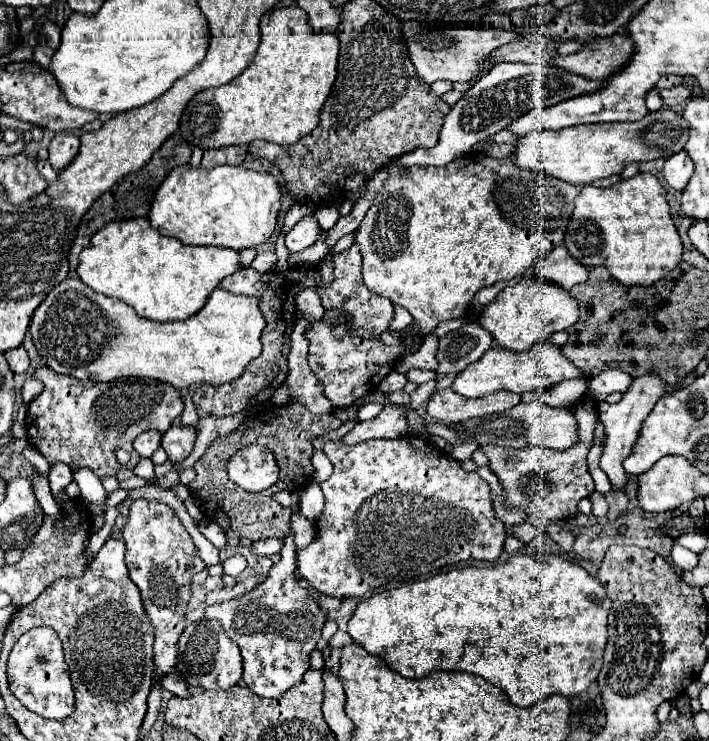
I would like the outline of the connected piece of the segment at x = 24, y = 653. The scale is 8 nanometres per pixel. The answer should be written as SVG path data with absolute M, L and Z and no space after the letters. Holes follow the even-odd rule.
M32 628L22 634L8 658L8 682L12 694L32 712L44 718L64 720L74 712L74 692L68 676L68 666L64 662L62 644L52 632L52 628ZM44 658L44 662L40 662Z

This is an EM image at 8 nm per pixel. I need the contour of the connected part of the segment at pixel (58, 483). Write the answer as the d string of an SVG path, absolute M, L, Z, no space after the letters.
M54 462L54 464L50 464L48 478L50 478L52 494L60 494L60 490L64 490L72 482L72 470L64 462Z

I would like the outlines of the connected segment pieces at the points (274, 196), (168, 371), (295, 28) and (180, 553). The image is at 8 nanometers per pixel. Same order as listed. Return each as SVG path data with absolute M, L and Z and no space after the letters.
M180 166L180 168L174 168L168 174L168 178L162 182L162 186L158 188L148 218L150 218L150 224L158 228L160 234L172 236L180 240L182 244L220 246L220 248L232 248L240 252L244 248L254 248L270 240L270 236L276 230L280 204L282 204L282 190L272 174L254 172L244 166L216 166L212 170Z
M70 276L62 284L58 284L38 306L38 310L32 316L30 334L44 364L58 374L68 374L78 380L92 380L92 382L112 382L116 378L130 378L130 376L154 378L182 390L204 382L220 386L240 378L246 364L258 358L262 352L260 334L264 326L266 320L254 296L240 296L216 288L208 298L206 306L196 316L176 322L156 322L138 316L130 306L126 306L116 298L96 294L78 276Z
M298 6L272 8L272 10L268 10L268 12L262 16L262 20L260 20L260 32L262 32L260 46L258 46L258 52L254 54L254 60L250 62L250 66L248 66L240 76L236 76L232 82L228 82L228 84L224 84L224 86L218 86L218 88L210 88L210 90L198 92L198 94L188 102L188 106L184 108L184 114L182 114L182 118L180 118L180 136L182 136L190 146L198 146L198 148L202 148L202 150L210 150L210 148L224 148L224 146L248 146L252 140L268 140L268 142L286 146L286 144L298 142L302 136L308 136L308 134L318 126L318 122L320 122L320 108L324 106L326 98L330 96L332 84L334 84L334 80L336 80L336 68L338 68L338 38L336 38L336 34L312 30L312 26L308 24L306 12L304 12L302 8L298 8Z
M140 498L132 502L128 522L122 528L122 538L126 544L126 566L130 578L140 588L144 610L154 626L154 662L158 678L160 674L172 672L176 664L178 638L186 628L184 612L190 600L190 582L206 564L198 556L198 550L176 512L156 500Z

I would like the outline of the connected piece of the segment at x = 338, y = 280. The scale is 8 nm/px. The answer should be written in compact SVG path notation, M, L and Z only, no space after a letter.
M352 244L352 248L346 250L344 254L332 256L332 262L334 262L334 282L330 284L330 288L320 288L318 286L320 276L312 276L312 280L316 282L318 294L322 298L322 306L326 310L328 308L340 308L340 310L348 312L352 316L352 332L356 332L358 336L372 338L372 336L378 336L384 330L388 330L388 326L390 326L390 322L394 318L394 306L392 306L392 302L388 298L374 296L364 286L364 280L362 280L362 256L360 256L358 246Z

